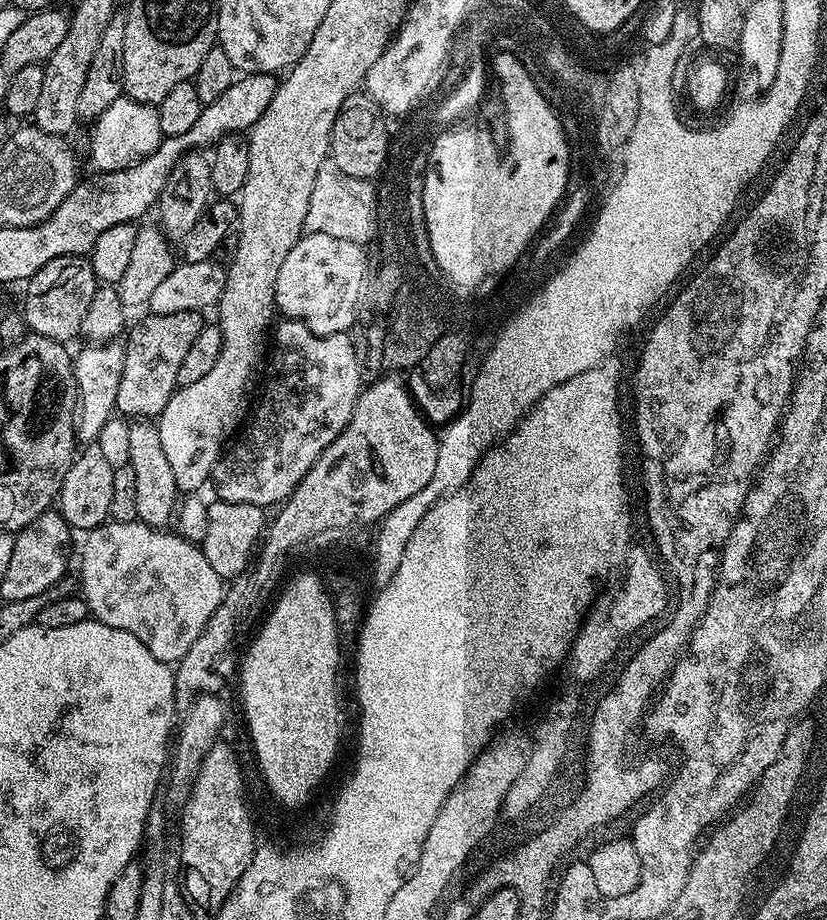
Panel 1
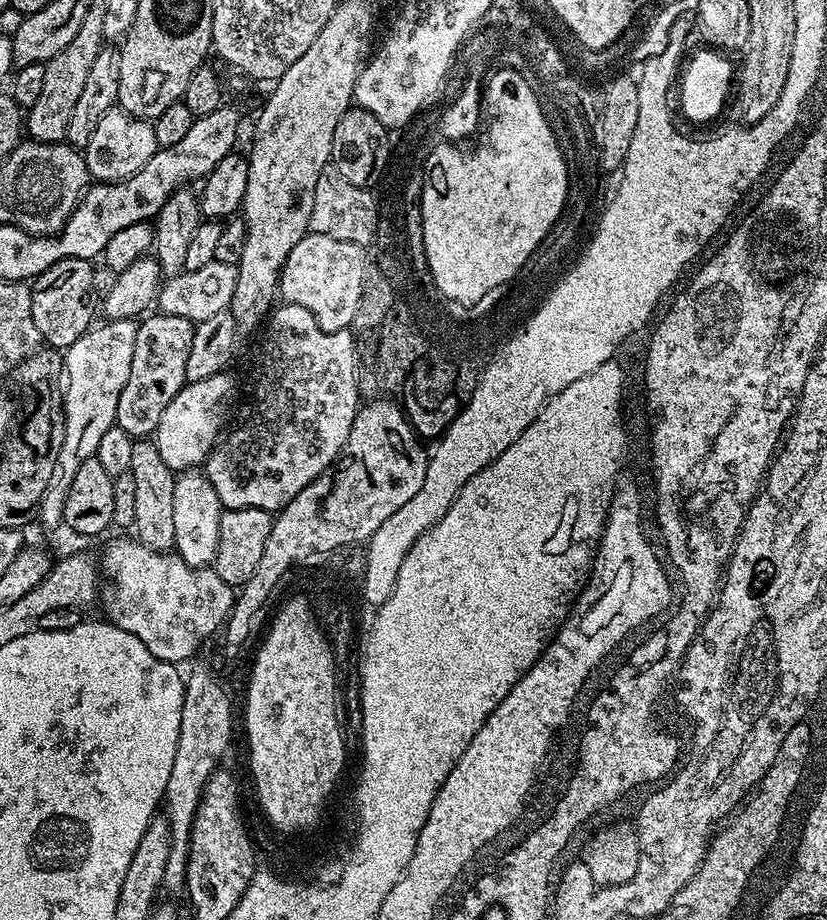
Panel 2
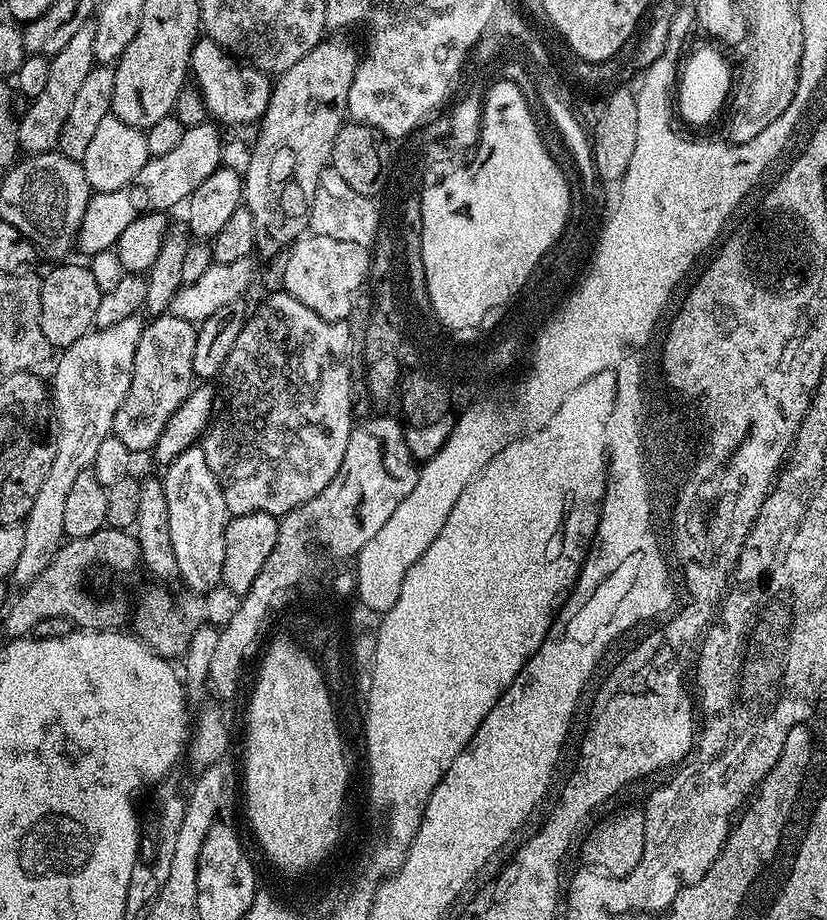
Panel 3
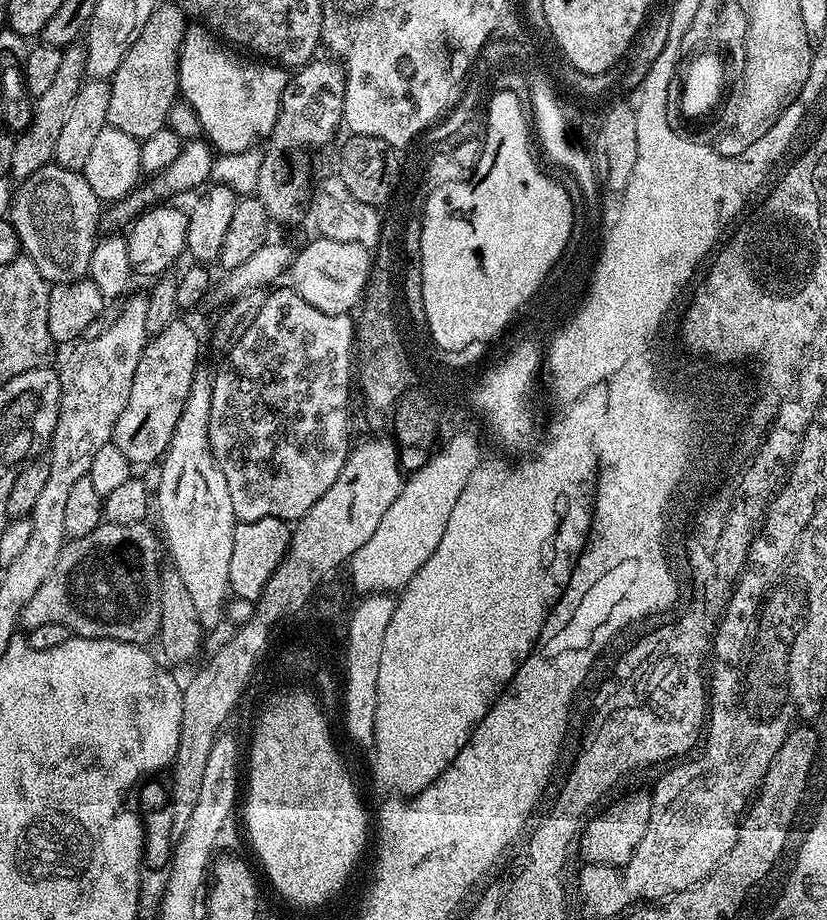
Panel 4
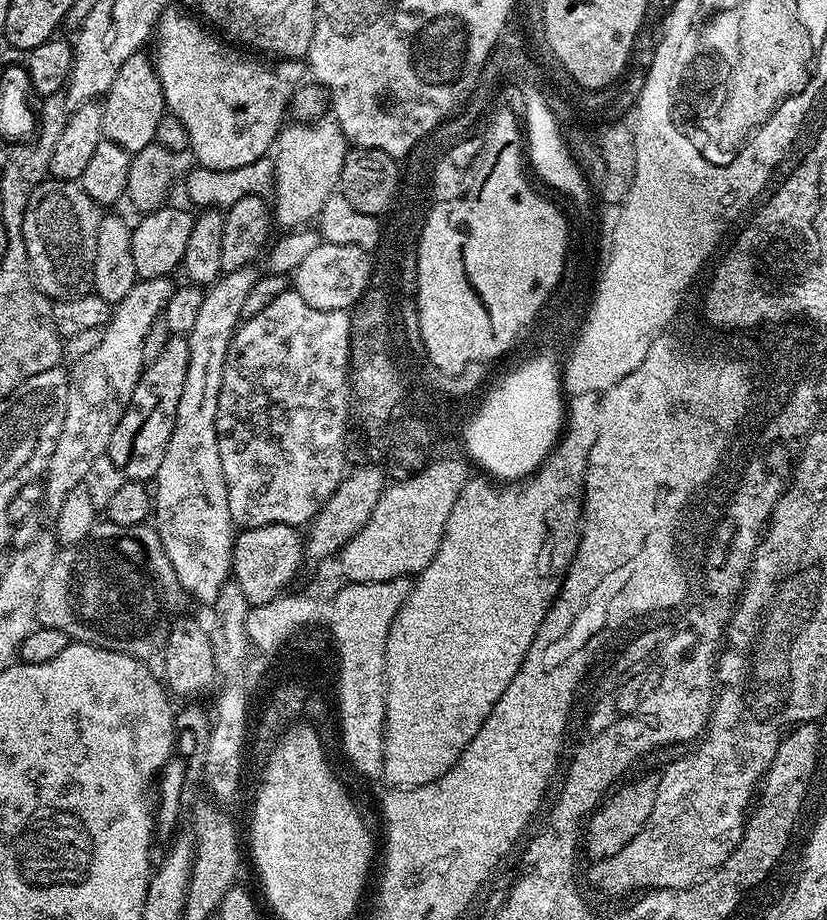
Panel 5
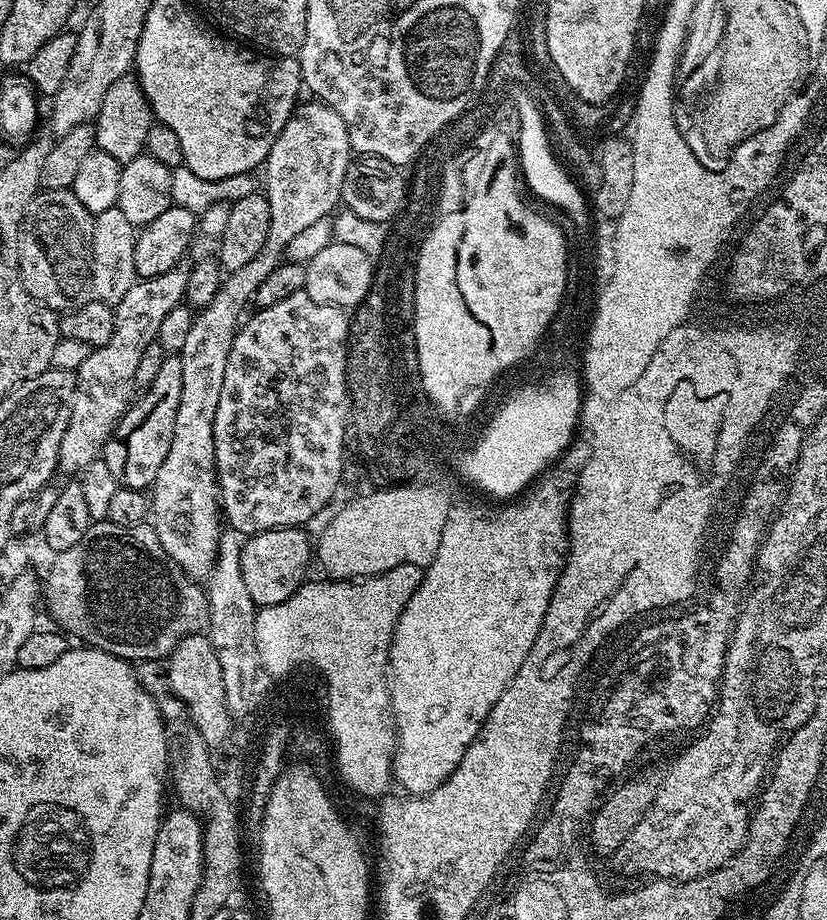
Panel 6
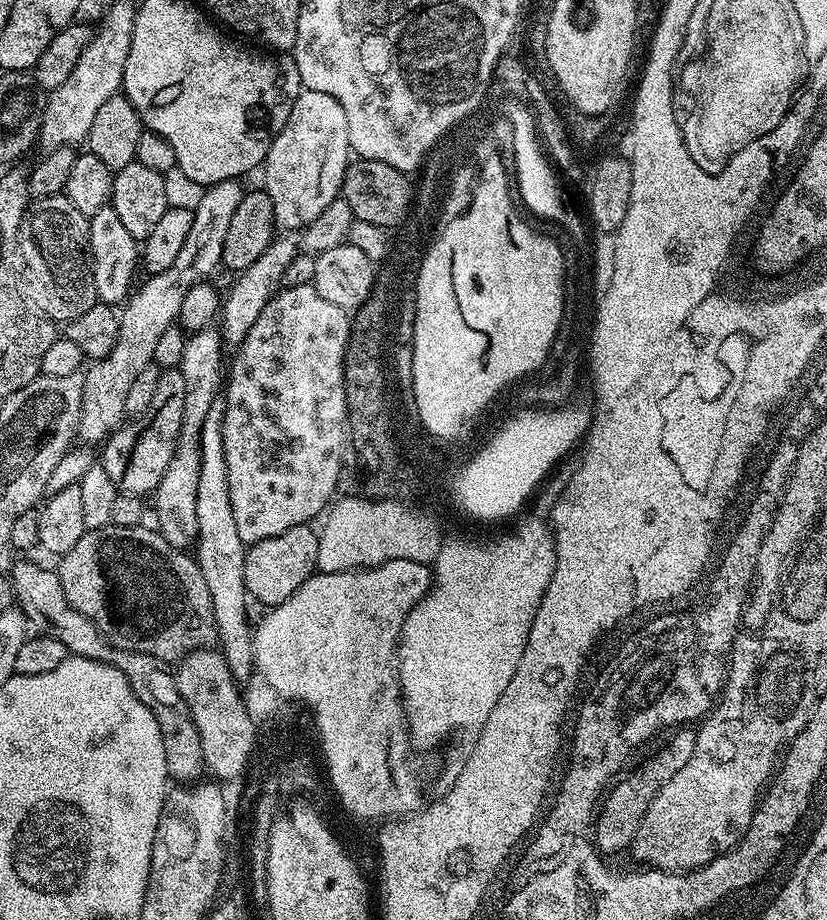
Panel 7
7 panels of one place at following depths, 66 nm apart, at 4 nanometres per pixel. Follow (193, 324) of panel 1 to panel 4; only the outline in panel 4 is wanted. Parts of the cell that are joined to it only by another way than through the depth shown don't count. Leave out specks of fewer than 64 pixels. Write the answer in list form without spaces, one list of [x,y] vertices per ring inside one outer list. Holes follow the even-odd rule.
[[[183,318],[172,320],[162,334],[151,337],[142,350],[142,358],[138,358],[138,366],[134,370],[134,386],[130,386],[130,398],[126,398],[126,406],[122,414],[118,414],[118,422],[112,431],[111,443],[122,450],[133,466],[140,464],[155,465],[163,457],[170,446],[174,426],[178,426],[178,418],[184,409],[186,398],[190,394],[190,386],[198,371],[196,362],[200,358],[200,340],[196,332]]]

